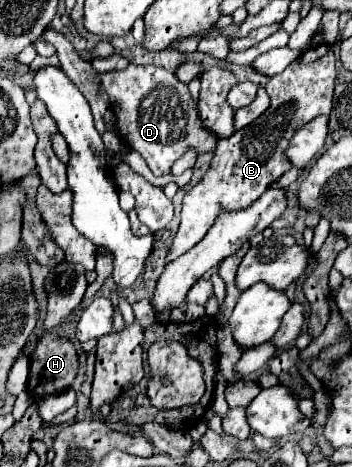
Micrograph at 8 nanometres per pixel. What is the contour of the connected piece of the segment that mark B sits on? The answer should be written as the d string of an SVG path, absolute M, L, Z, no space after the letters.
M321 44L317 50L303 52L295 62L291 62L285 68L285 72L269 80L267 90L271 96L269 110L247 128L235 132L229 138L219 140L209 172L197 186L193 186L185 194L179 230L169 246L167 262L173 262L183 252L191 250L197 242L201 242L221 210L233 212L249 208L283 172L291 168L285 162L283 154L285 146L301 126L305 126L319 114L331 112L333 84L335 84L335 56L331 46L325 44Z

